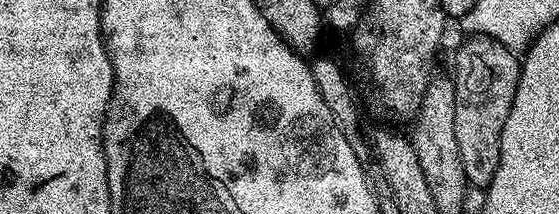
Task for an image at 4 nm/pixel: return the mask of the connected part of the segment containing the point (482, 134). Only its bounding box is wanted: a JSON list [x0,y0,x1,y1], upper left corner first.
[455,35,520,191]

